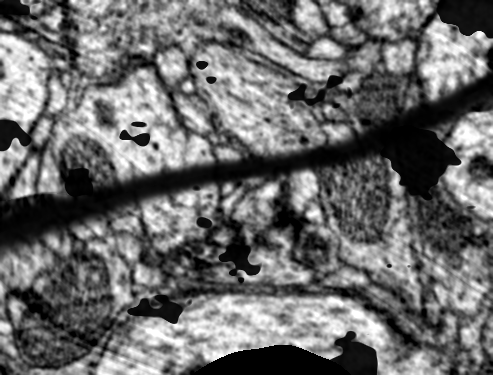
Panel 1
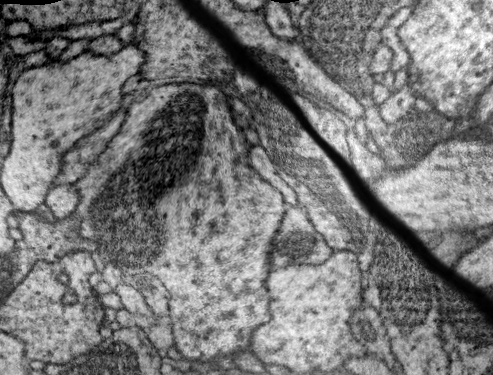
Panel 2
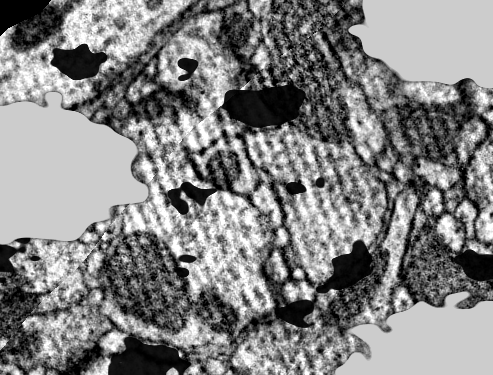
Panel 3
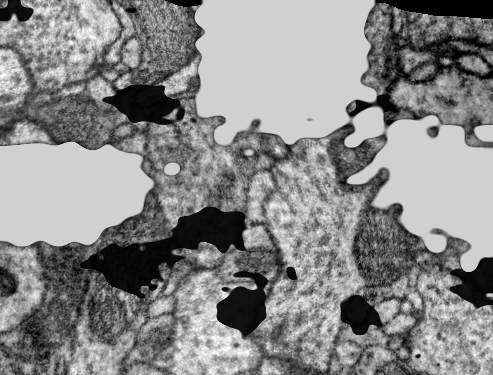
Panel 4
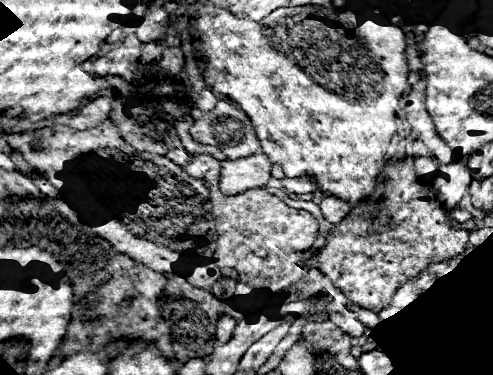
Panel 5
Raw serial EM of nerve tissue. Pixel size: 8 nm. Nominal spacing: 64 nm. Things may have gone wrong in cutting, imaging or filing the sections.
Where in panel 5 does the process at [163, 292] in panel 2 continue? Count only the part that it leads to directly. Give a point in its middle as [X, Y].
[258, 5]

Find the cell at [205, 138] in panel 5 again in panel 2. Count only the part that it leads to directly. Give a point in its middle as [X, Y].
[300, 244]

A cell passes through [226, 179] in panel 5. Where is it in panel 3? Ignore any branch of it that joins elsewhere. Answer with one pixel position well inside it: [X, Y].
[264, 196]

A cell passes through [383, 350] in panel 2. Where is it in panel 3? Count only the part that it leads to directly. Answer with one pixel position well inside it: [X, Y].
[241, 30]

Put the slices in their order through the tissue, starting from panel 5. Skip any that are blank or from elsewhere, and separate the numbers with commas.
5, 1, 3, 4, 2

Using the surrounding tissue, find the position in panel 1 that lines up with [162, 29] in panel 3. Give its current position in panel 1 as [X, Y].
[268, 299]

